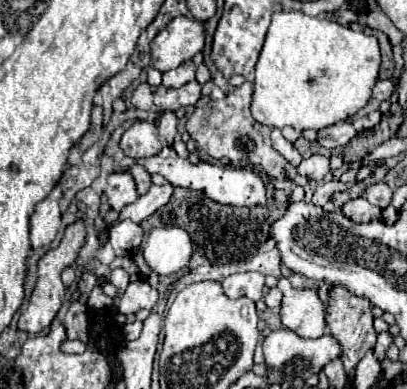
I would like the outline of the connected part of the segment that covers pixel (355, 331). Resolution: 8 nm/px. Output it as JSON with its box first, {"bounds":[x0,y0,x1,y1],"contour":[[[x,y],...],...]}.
{"bounds":[326,287,376,371],"contour":[[[334,287],[330,291],[330,305],[326,309],[326,323],[330,329],[330,335],[340,343],[342,353],[340,359],[344,363],[344,371],[354,371],[358,361],[366,355],[366,351],[370,351],[376,345],[376,331],[372,325],[374,317],[372,317],[372,305],[362,299],[362,297],[354,297],[350,295],[346,289],[342,287]]]}

